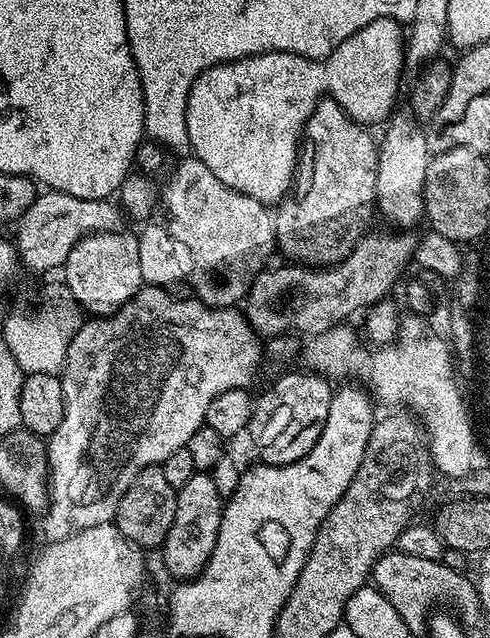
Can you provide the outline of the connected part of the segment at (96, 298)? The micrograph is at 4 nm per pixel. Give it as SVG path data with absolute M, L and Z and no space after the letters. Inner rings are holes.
M124 232L92 233L89 237L84 237L72 248L62 266L64 281L68 284L67 296L75 301L85 314L108 317L119 311L145 284L142 279L142 266L138 263L138 236Z

